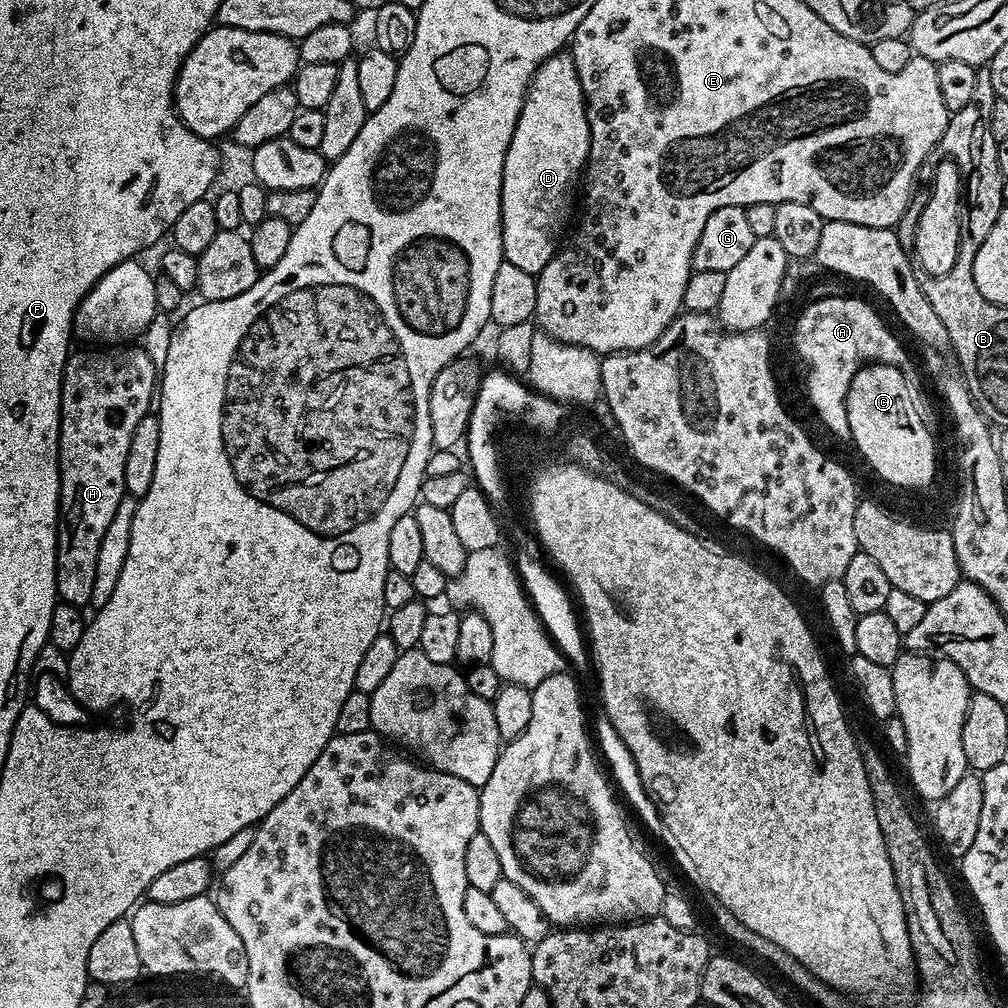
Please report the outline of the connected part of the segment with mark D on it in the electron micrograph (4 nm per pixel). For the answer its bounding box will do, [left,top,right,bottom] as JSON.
[500,50,590,274]

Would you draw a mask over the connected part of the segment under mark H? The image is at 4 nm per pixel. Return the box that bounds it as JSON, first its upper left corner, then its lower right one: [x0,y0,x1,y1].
[56,346,158,606]

